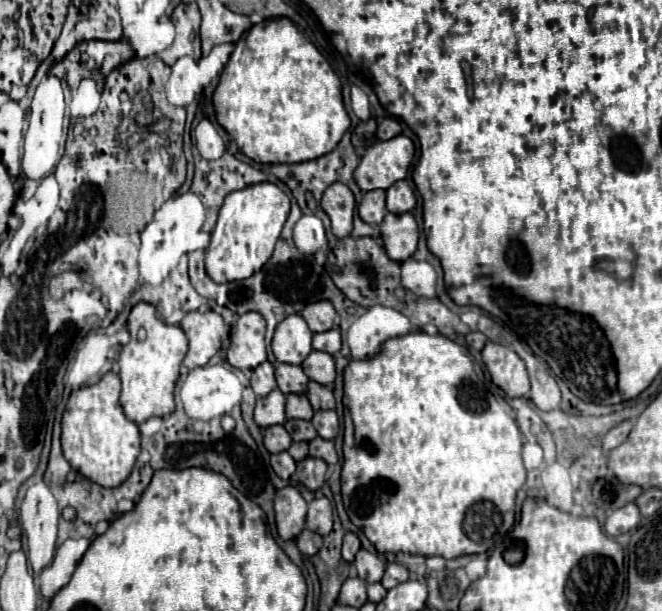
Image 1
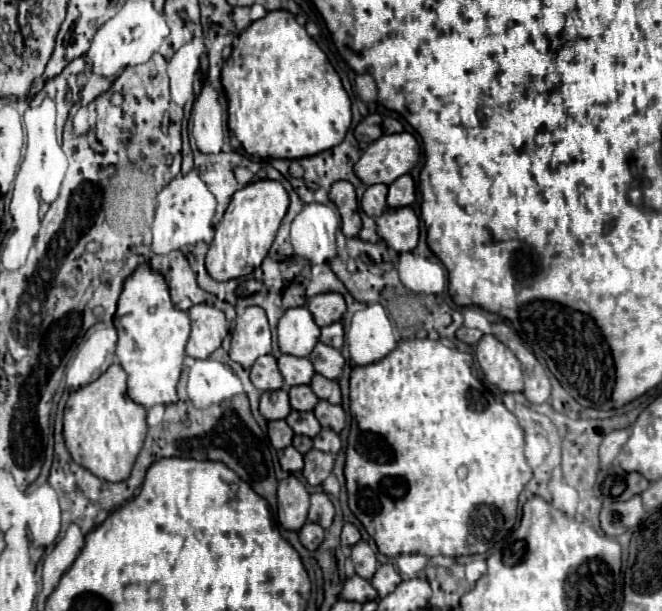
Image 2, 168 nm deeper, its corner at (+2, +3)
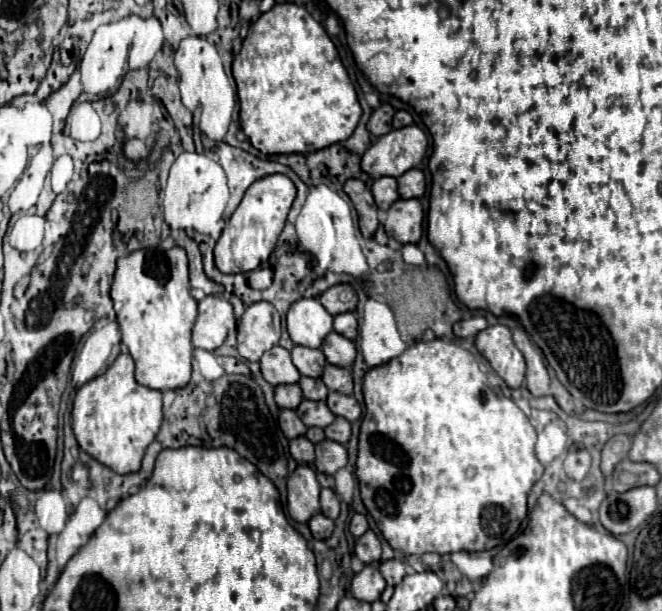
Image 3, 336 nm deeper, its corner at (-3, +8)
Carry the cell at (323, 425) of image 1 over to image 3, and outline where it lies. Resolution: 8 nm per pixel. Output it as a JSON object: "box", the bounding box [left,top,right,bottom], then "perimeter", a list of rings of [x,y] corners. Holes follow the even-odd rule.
{"box":[327,392,361,422],"perimeter":[[[329,392],[327,396],[327,406],[331,408],[331,412],[335,416],[343,416],[347,418],[349,422],[355,422],[361,414],[361,408],[359,404],[355,402],[353,396],[345,396],[345,394],[339,394],[339,392]]]}

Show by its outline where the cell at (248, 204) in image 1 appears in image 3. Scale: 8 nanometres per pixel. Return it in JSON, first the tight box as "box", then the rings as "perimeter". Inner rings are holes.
{"box":[215,174,295,274],"perimeter":[[[271,174],[263,180],[255,180],[251,188],[247,188],[239,208],[231,214],[225,224],[221,238],[215,244],[215,264],[223,274],[239,274],[251,272],[261,262],[269,258],[275,248],[275,242],[285,226],[287,212],[295,200],[295,186],[283,174]]]}

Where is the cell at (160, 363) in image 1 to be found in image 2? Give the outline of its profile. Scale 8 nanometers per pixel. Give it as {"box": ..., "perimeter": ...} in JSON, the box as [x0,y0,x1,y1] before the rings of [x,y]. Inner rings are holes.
{"box":[114,263,190,409],"perimeter":[[[148,263],[134,269],[118,297],[114,325],[118,331],[116,355],[128,373],[128,397],[146,409],[158,403],[176,403],[176,385],[182,373],[190,319],[186,311],[174,307],[166,277],[160,271],[152,269]]]}

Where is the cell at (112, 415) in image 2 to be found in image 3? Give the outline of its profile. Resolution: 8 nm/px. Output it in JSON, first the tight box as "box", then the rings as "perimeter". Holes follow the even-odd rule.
{"box":[71,354,163,474],"perimeter":[[[119,354],[105,374],[77,390],[71,410],[79,448],[117,474],[129,474],[141,468],[145,448],[153,442],[163,420],[161,392],[137,384],[133,370],[133,358],[129,354]]]}

